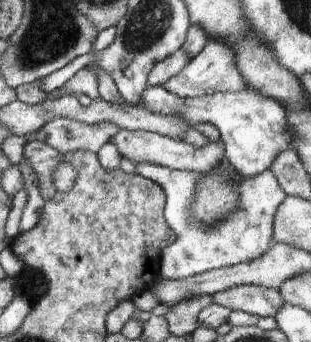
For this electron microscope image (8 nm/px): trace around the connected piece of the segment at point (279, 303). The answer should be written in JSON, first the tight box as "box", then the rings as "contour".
{"box":[211,285,285,317],"contour":[[[241,285],[211,296],[213,303],[251,316],[274,317],[285,304],[279,290]]]}

